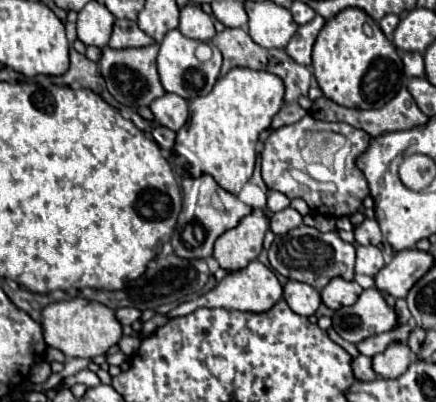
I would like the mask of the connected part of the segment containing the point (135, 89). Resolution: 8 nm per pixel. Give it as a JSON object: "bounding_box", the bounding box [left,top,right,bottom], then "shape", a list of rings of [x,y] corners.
{"bounding_box":[99,43,165,111],"shape":[[[157,43],[149,45],[149,47],[123,49],[123,51],[103,47],[103,57],[99,61],[99,69],[107,83],[107,89],[119,103],[131,107],[133,111],[137,111],[139,107],[149,107],[155,99],[165,95],[165,89],[159,83],[159,75],[157,75],[157,67],[155,67],[157,51],[159,51]]]}

